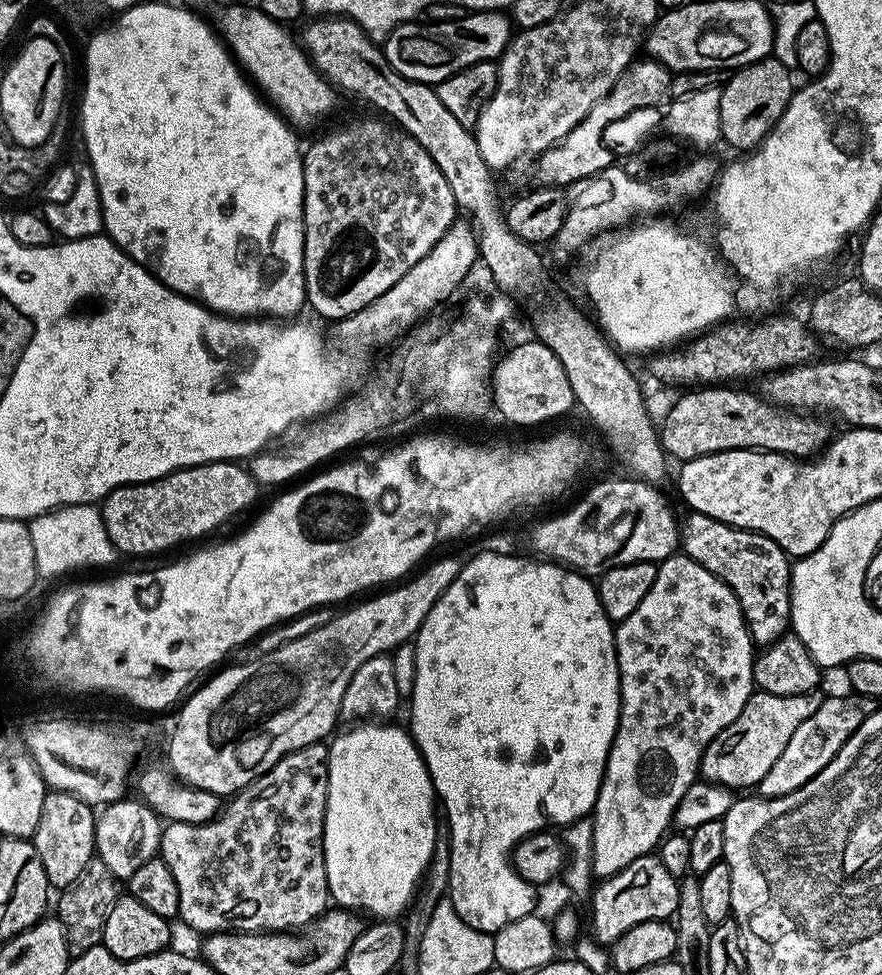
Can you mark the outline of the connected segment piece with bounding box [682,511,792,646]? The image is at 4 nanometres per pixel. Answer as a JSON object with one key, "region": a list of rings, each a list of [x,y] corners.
{"region":[[[689,511],[687,515],[682,520],[683,555],[710,570],[710,574],[732,588],[740,609],[744,611],[753,645],[773,644],[789,631],[792,622],[792,564],[788,553],[780,549],[778,542],[761,532],[736,528],[701,512]]]}

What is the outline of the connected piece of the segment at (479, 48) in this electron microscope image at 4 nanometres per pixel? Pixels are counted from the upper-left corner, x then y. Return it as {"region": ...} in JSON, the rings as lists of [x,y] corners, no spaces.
{"region":[[[472,10],[461,20],[440,20],[437,24],[400,24],[383,41],[384,57],[402,78],[423,84],[441,84],[458,70],[478,62],[499,61],[514,35],[514,25],[500,10]]]}

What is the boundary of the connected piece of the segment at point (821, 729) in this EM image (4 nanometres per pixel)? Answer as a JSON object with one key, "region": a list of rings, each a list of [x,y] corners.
{"region":[[[825,695],[820,701],[818,710],[814,710],[814,714],[806,718],[806,722],[798,726],[798,730],[794,730],[790,742],[786,742],[786,750],[782,750],[778,762],[770,766],[770,774],[766,774],[766,778],[762,778],[758,786],[761,797],[778,798],[806,786],[806,782],[810,782],[810,778],[814,778],[814,774],[818,774],[818,770],[827,766],[830,758],[838,754],[838,750],[842,750],[850,734],[854,734],[854,730],[862,726],[866,715],[865,701],[855,695],[847,695],[828,697]]]}

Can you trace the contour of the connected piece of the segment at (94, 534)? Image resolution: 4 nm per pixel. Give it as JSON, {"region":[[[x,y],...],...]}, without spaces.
{"region":[[[96,504],[53,508],[51,512],[32,517],[27,525],[34,545],[37,577],[52,580],[55,576],[68,576],[83,568],[104,568],[118,559],[116,547],[110,542],[110,534],[106,534],[106,522]]]}

